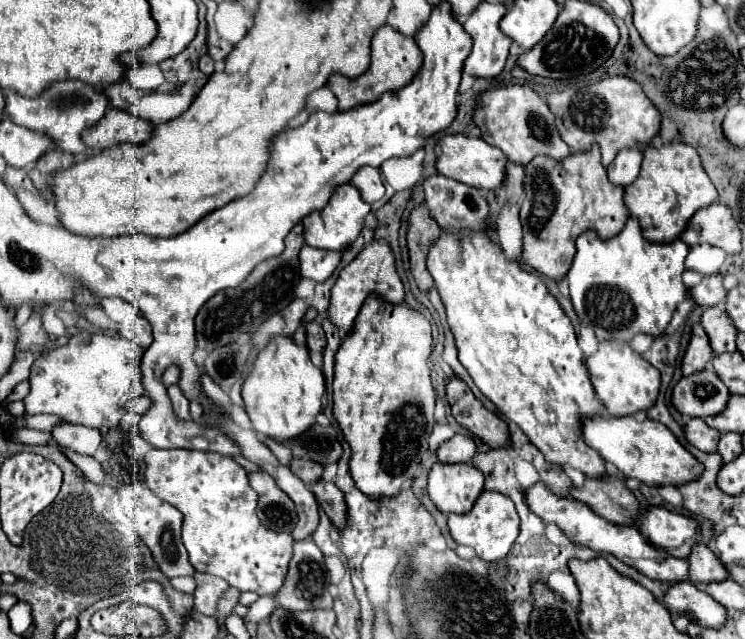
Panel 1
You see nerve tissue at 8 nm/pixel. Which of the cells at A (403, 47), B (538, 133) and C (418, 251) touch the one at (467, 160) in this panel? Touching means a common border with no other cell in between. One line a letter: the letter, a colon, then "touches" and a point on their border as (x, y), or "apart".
A: apart
B: touches (495, 146)
C: apart

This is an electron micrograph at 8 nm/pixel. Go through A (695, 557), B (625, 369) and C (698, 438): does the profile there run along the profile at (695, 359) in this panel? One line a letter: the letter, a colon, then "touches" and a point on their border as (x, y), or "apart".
A: apart
B: apart
C: apart

